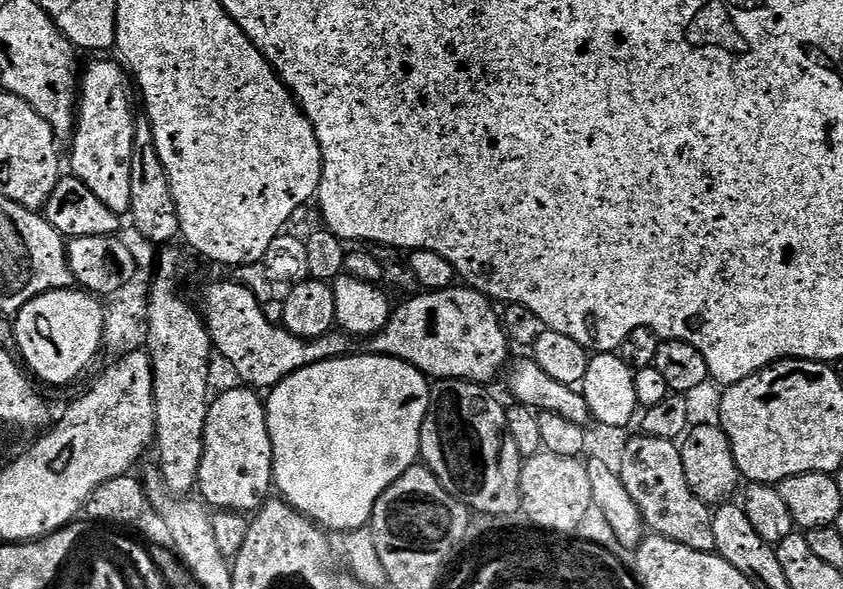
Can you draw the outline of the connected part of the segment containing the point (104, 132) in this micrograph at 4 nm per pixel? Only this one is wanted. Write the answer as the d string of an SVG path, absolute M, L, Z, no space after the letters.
M96 58L78 80L78 103L75 112L72 140L71 175L84 184L94 198L98 198L112 213L124 214L129 211L131 202L131 158L136 140L136 124L132 122L132 104L128 101L126 72L119 63L111 64L108 58Z

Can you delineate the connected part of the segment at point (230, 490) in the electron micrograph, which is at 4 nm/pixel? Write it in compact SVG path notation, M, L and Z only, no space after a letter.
M236 387L222 393L217 400L215 397L208 405L208 414L204 417L198 492L204 495L206 503L216 508L240 512L236 514L252 514L269 495L268 488L270 492L273 487L272 450L268 442L266 408L261 397L249 387Z

